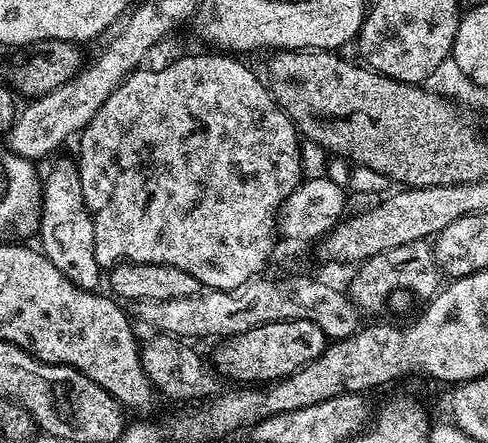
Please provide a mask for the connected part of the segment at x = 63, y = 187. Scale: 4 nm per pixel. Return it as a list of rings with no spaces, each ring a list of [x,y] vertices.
[[[60,157],[42,177],[42,200],[40,203],[39,248],[45,257],[62,271],[80,289],[95,290],[102,281],[102,267],[96,262],[94,223],[82,195],[80,166],[75,160]]]

